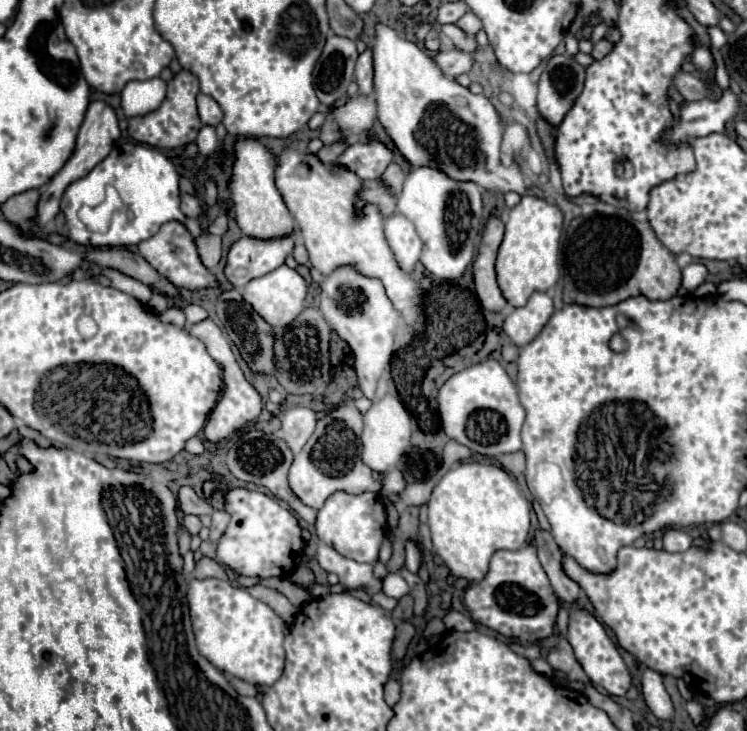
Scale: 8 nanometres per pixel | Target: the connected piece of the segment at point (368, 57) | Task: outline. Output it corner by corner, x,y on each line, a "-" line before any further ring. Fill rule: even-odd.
368,47
358,57
358,61
356,61
354,77
356,77
356,83
358,83
358,95
372,97
372,93
374,93
374,89
372,89
372,75
374,75
374,69
372,69
372,51

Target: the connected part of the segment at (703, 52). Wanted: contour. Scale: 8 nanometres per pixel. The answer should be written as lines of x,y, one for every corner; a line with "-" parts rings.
698,47
698,49
694,49
694,51
692,51
692,63
696,65
698,71
708,73
708,71
712,69
712,65
714,65
714,59
712,59
710,49
706,49
706,47

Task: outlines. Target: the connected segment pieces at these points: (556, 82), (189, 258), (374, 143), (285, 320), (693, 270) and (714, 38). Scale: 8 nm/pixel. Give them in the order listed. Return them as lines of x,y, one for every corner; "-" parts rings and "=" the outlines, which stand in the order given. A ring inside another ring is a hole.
554,55
546,63
538,81
538,113
546,123
558,127
570,105
580,97
586,67
570,55
=
170,221
166,225
160,227
160,231
146,239
146,241
140,241
138,243
138,253
160,273
164,275
168,281
172,281
176,287
186,287
186,289
204,289
204,287
210,287
210,285
216,285
216,279
214,275
202,265
200,257
198,257
198,251
196,251
196,245
194,245
194,239
192,235
188,233
188,229
178,223
178,221
=
366,139
352,143
342,153
338,163
354,171
362,181
372,181
386,171
386,167
392,163
392,157
394,153
380,139
=
280,265
278,269
250,281
244,291
242,297
246,297
246,303
252,305
252,309
272,327
284,327
290,325
296,315
304,309
304,297
306,297
306,281
302,279
302,275
296,273
296,269
290,269
286,265
=
690,263
682,269
682,287
688,291
694,291
704,279
708,277
708,269
702,263
=
708,27
708,37
710,37
710,47
718,49
722,45
726,45
726,35
720,27

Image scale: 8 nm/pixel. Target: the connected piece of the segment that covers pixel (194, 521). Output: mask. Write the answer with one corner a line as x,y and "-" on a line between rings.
186,515
184,521
182,521
182,529
186,529
194,537
202,529
202,523
200,523
200,519
196,515

